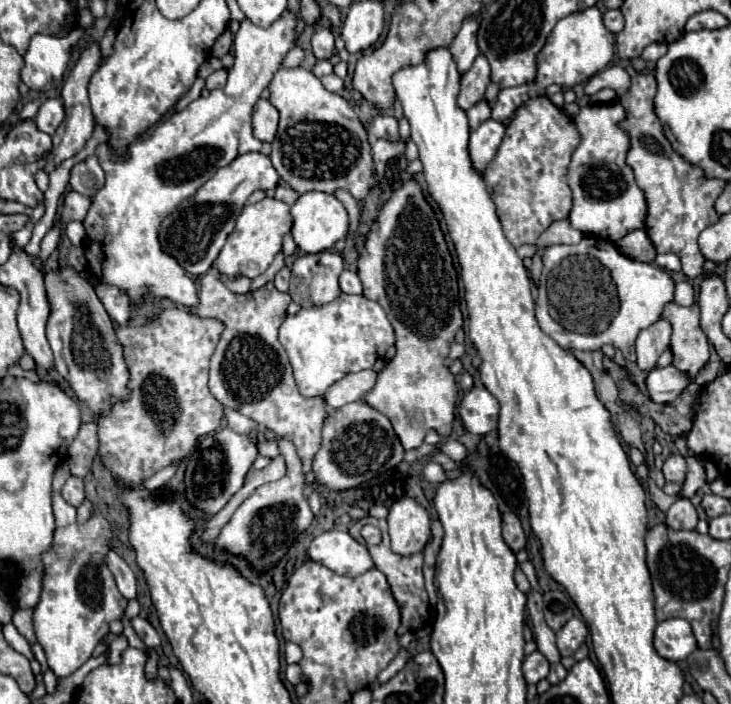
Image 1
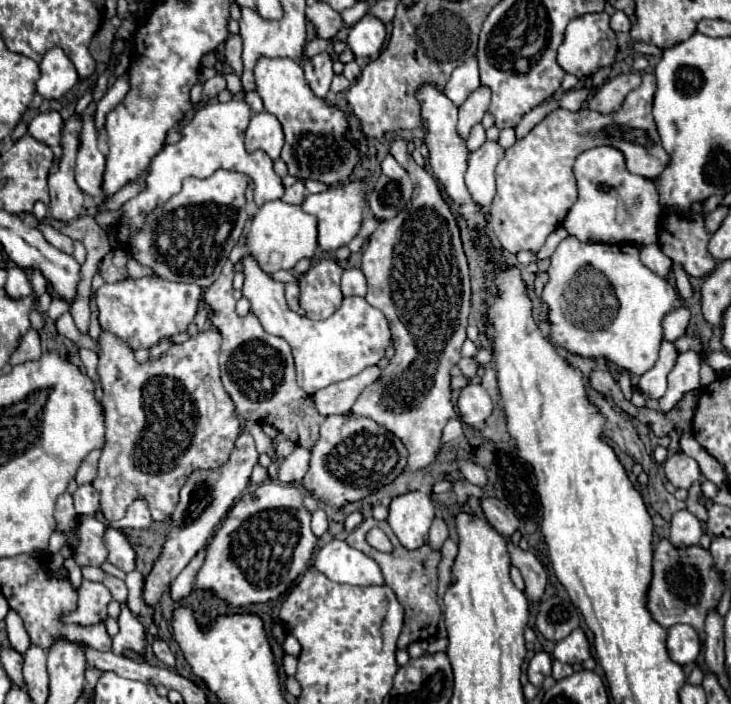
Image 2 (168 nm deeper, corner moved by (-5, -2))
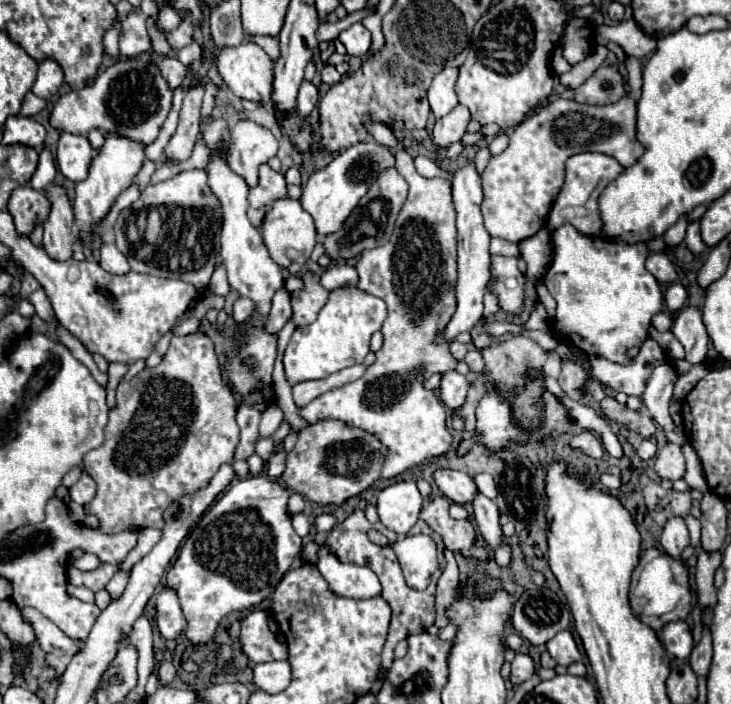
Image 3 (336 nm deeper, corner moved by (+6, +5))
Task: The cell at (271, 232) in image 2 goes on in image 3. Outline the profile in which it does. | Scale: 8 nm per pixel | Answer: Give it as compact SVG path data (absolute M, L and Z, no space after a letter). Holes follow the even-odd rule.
M280 198L272 204L272 208L264 216L260 234L262 234L262 240L264 240L272 260L282 268L288 268L292 262L306 264L312 254L312 248L316 244L316 228L314 228L312 216L300 206L298 200L292 200L292 198Z

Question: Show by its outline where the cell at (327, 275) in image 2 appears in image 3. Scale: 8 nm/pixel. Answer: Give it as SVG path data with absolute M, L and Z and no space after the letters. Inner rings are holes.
M306 270L302 276L304 288L292 292L292 318L296 326L312 324L322 310L322 306L328 302L328 290L320 284L320 274Z

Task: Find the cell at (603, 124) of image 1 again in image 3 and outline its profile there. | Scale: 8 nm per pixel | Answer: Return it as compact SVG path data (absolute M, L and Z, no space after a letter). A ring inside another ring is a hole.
M582 152L576 156L570 156L566 160L566 182L562 186L562 192L558 194L550 216L548 216L548 230L556 230L564 222L572 224L578 232L584 232L586 236L600 236L602 234L602 220L600 220L600 208L598 208L598 198L602 190L620 176L624 168L606 154L600 152Z

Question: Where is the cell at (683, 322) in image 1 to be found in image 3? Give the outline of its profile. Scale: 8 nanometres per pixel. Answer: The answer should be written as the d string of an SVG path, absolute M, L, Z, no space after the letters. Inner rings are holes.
M660 364L654 368L646 390L642 394L642 402L648 408L648 412L652 414L652 418L662 426L666 438L678 446L684 446L688 440L682 432L682 428L672 420L670 416L670 402L672 402L672 392L674 392L674 384L678 380L678 372L674 370L672 364Z

